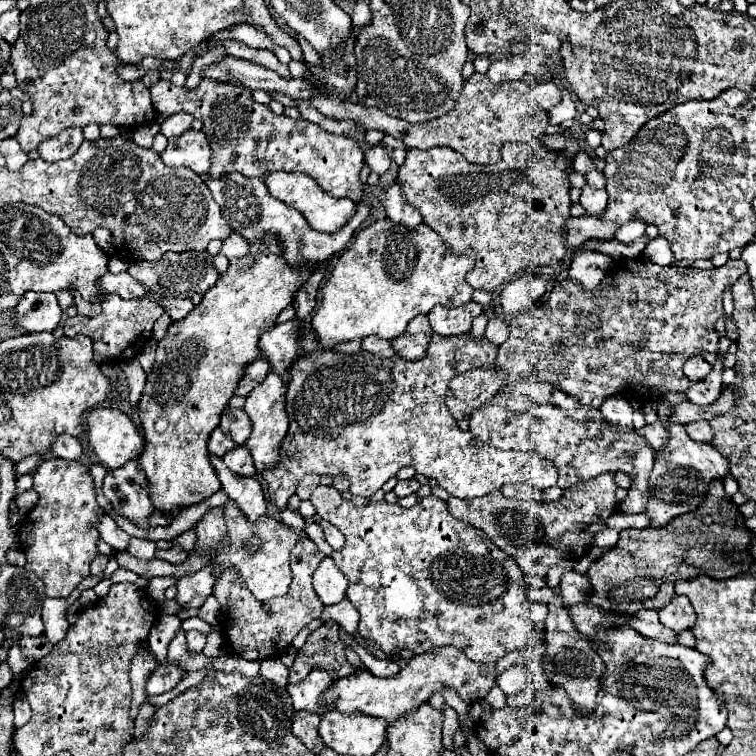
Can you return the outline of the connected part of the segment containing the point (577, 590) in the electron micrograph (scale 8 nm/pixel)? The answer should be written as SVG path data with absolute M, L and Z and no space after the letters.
M568 570L560 578L560 590L564 594L564 600L570 604L588 604L588 598L592 594L588 578L576 574L574 570Z

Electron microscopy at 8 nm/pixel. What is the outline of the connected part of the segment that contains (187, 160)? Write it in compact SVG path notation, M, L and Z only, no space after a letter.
M188 130L178 138L170 138L166 150L160 154L162 162L170 168L186 166L196 174L208 174L210 170L210 146L204 132Z

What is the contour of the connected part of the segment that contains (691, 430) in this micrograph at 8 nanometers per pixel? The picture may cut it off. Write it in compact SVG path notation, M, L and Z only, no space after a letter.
M690 422L686 426L686 432L690 434L690 438L694 438L698 442L712 442L712 438L714 438L714 430L708 422Z

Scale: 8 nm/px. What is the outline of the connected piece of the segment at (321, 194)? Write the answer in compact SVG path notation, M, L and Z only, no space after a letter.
M274 172L270 174L270 178L266 178L266 186L270 196L274 196L276 200L284 202L286 206L296 208L298 212L302 212L302 216L306 218L306 222L318 230L318 232L338 232L342 230L342 226L356 214L356 204L348 198L332 198L330 194L326 194L318 182L314 182L310 176L306 174L290 174L290 172Z

